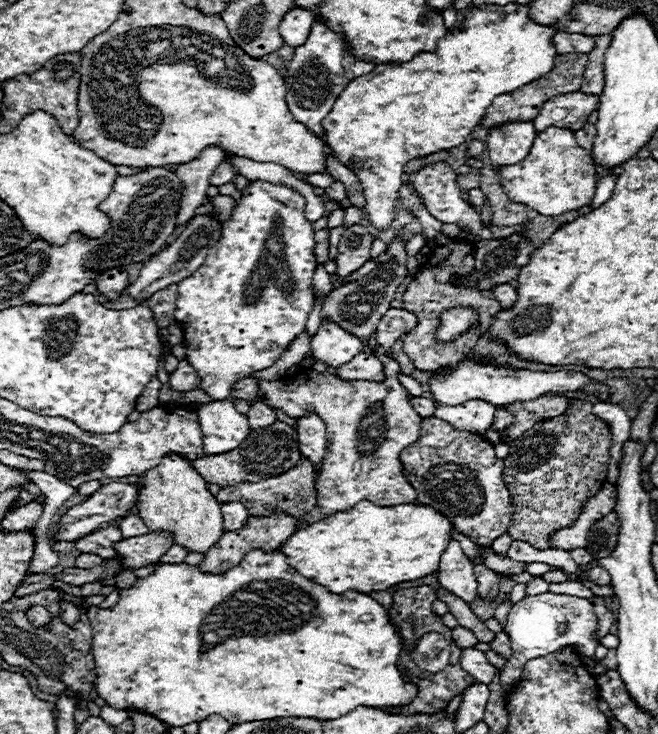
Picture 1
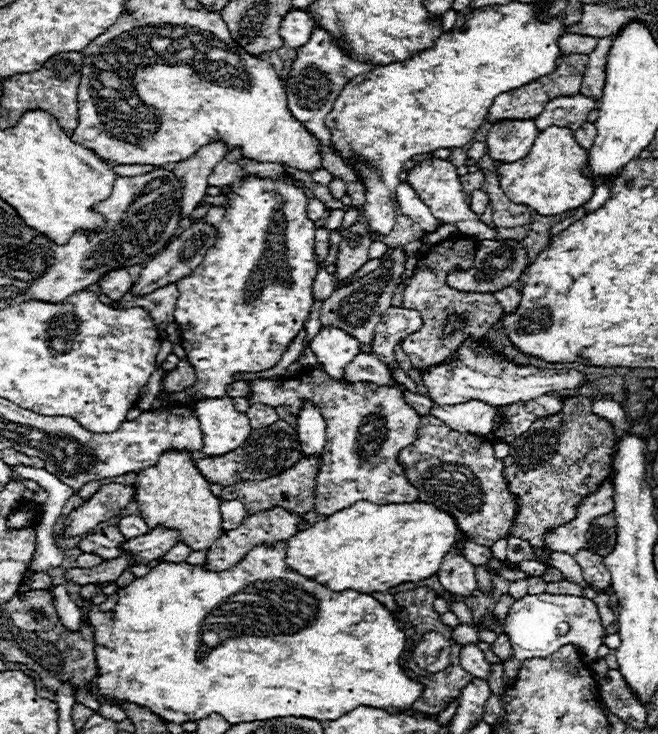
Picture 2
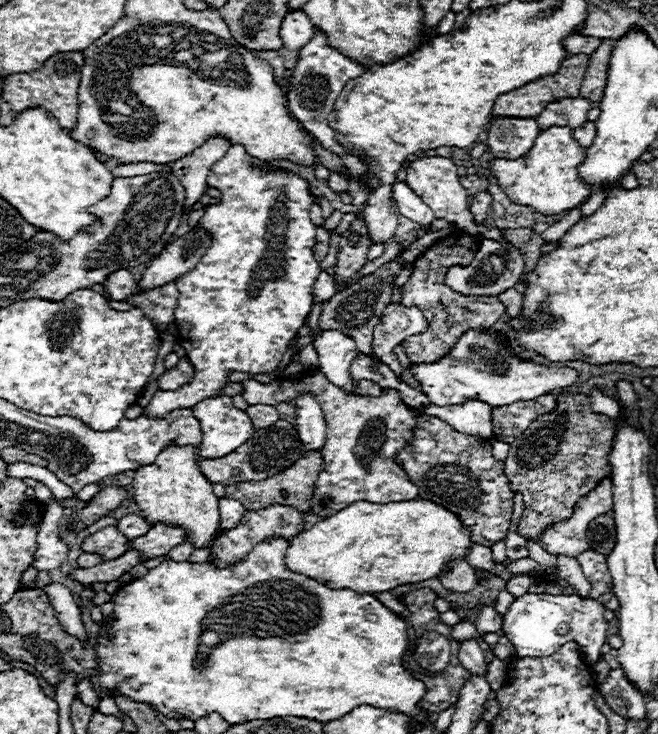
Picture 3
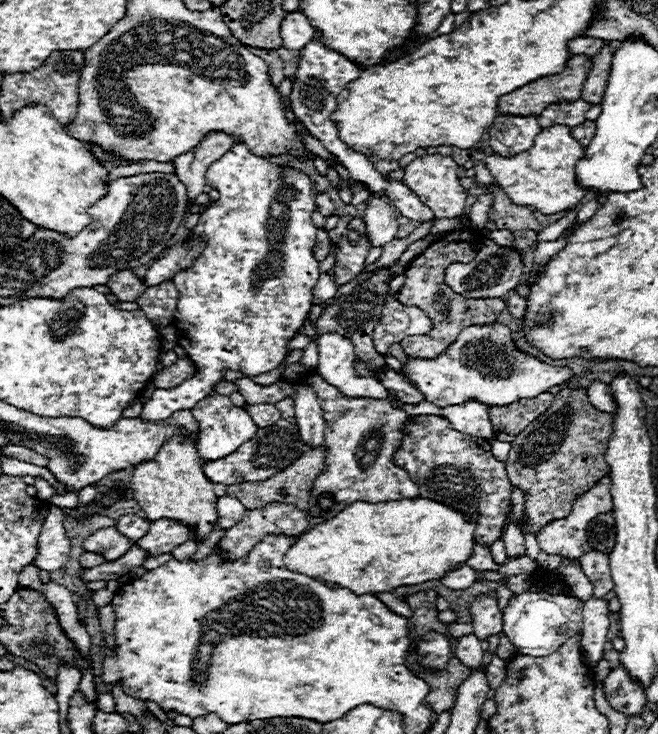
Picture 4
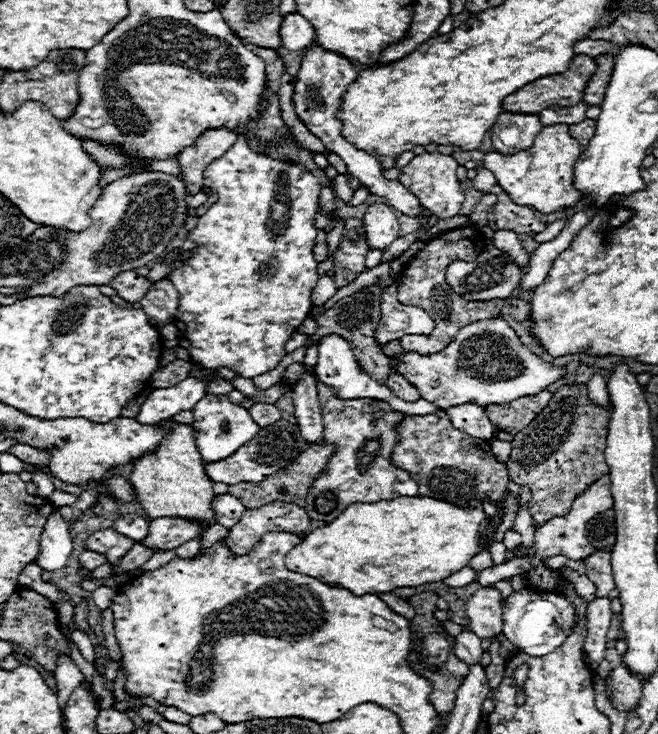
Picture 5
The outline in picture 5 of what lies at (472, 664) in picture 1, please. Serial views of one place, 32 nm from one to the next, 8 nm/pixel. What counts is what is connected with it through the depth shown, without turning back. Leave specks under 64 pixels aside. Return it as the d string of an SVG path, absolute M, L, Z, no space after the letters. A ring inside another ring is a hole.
M462 632L460 636L456 636L454 654L460 660L464 660L464 664L468 664L468 666L480 664L480 658L484 654L484 650L480 646L480 638L474 632Z

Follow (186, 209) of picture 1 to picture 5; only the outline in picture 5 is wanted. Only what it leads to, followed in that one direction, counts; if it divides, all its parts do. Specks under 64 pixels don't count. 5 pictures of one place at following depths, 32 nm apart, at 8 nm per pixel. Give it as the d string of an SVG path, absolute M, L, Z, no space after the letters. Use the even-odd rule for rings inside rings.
M216 128L216 130L208 130L200 136L198 144L194 144L194 148L186 148L180 156L178 156L178 164L180 164L180 180L186 184L186 190L190 194L198 194L204 186L204 170L206 166L220 158L234 142L236 142L238 134L224 130L224 128Z

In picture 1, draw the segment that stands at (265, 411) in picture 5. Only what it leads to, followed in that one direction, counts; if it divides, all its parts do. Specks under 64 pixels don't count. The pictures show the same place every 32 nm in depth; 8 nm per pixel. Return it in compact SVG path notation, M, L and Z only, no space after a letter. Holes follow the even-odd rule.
M252 404L246 416L250 420L250 428L252 430L266 428L266 426L276 422L276 412L270 406L266 406L266 404Z

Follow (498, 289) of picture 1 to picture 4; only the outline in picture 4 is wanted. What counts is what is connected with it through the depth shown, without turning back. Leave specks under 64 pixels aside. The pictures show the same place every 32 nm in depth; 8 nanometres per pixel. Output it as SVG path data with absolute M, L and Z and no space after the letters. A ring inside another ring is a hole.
M510 290L508 294L504 294L502 300L506 302L506 306L508 306L508 310L510 310L510 316L514 316L514 318L518 318L518 320L524 316L526 302L524 302L522 296L516 294L516 290Z

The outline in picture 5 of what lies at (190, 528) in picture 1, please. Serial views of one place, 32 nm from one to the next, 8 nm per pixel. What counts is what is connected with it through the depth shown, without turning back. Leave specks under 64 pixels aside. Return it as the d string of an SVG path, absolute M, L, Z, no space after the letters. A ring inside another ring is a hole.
M168 420L160 422L172 432L164 436L164 444L152 456L140 458L130 474L130 484L134 488L136 500L144 508L150 520L156 518L184 518L202 524L204 532L214 524L212 510L212 480L204 472L204 460L200 458L194 444L194 430L184 424L172 424Z

